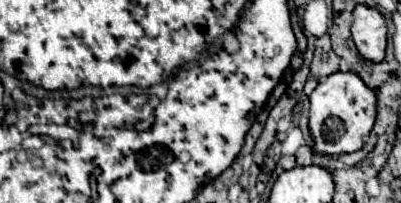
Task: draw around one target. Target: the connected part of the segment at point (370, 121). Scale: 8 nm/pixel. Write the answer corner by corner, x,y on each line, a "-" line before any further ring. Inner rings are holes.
336,71
322,79
310,95
310,133
314,137
314,151
326,155
352,153
364,145
364,137
370,135
376,121
376,93
352,71

